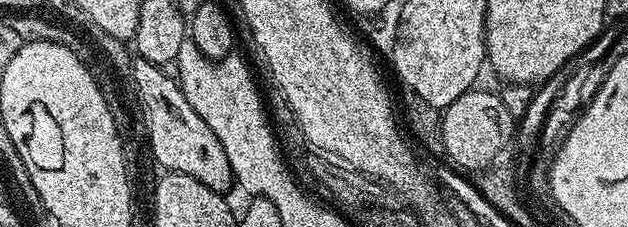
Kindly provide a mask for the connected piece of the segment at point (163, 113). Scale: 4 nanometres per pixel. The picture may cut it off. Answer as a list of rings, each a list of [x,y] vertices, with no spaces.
[[[139,56],[134,57],[131,66],[130,75],[136,86],[140,114],[148,127],[151,157],[157,167],[165,166],[165,171],[190,176],[214,191],[228,192],[234,186],[230,160],[226,160],[226,152],[222,144],[218,144],[218,136],[214,136],[210,124],[190,108],[190,100],[186,100],[179,81],[168,72]]]

